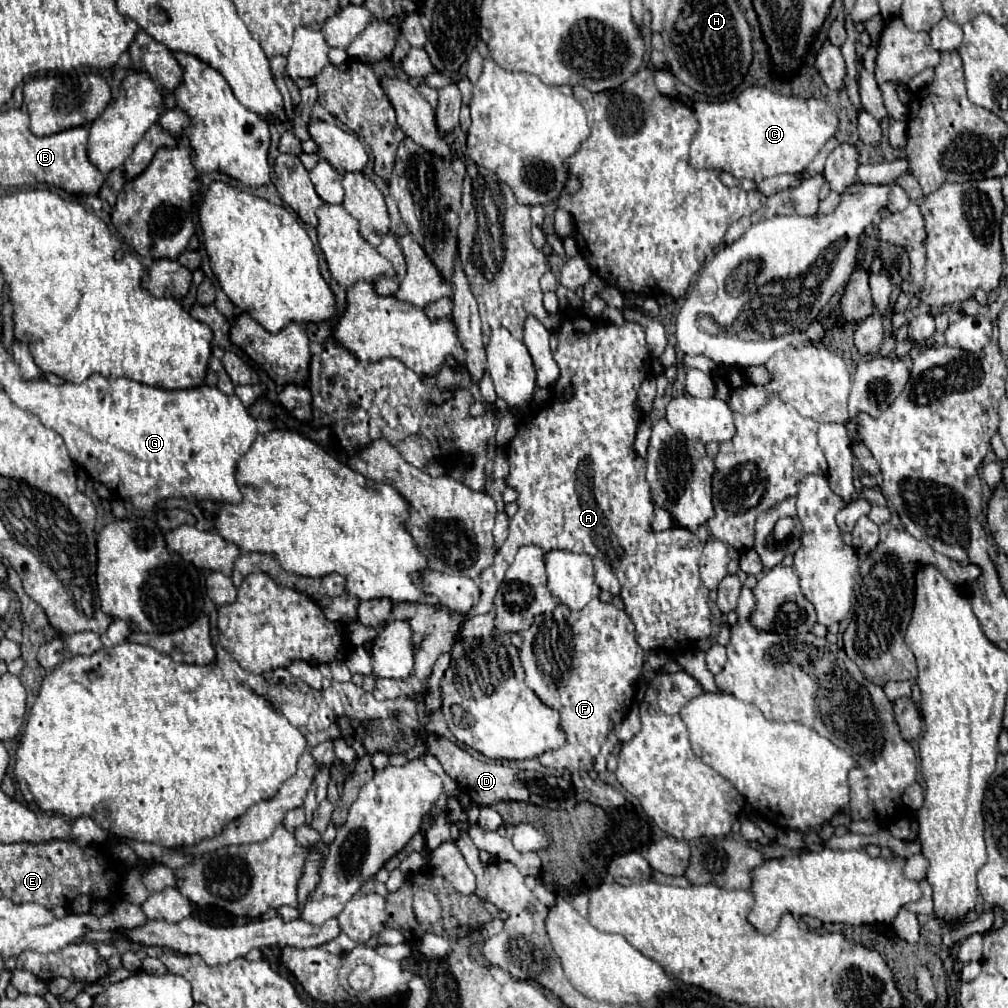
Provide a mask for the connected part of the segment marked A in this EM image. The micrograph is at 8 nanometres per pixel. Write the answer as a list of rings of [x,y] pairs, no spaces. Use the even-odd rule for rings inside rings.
[[[577,315],[573,319],[565,319],[557,335],[559,345],[553,357],[561,369],[561,375],[553,383],[553,407],[549,405],[539,413],[525,417],[517,425],[517,435],[507,447],[511,473],[505,483],[517,489],[519,511],[515,517],[511,517],[509,537],[497,551],[493,565],[479,579],[479,603],[465,615],[469,617],[491,611],[493,597],[519,547],[539,545],[543,551],[561,549],[609,559],[613,573],[621,581],[621,599],[625,603],[625,611],[635,625],[635,641],[643,651],[673,649],[675,637],[681,647],[691,645],[711,633],[711,611],[708,606],[710,591],[699,579],[703,543],[687,529],[669,529],[663,533],[655,533],[651,529],[655,507],[649,483],[645,479],[645,457],[637,455],[633,449],[637,425],[641,421],[641,411],[637,409],[637,391],[651,367],[645,331],[639,323],[631,321],[613,325],[595,323],[583,315]],[[569,385],[573,385],[573,395],[571,399],[565,399],[563,391]]]

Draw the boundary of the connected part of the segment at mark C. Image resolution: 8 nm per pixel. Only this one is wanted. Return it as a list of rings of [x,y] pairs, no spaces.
[[[749,87],[737,99],[727,103],[693,103],[693,111],[699,119],[699,129],[691,143],[689,163],[697,169],[721,169],[737,179],[753,181],[761,181],[783,173],[801,173],[821,151],[821,147],[835,135],[839,123],[835,111],[823,99],[781,95],[765,87]]]

